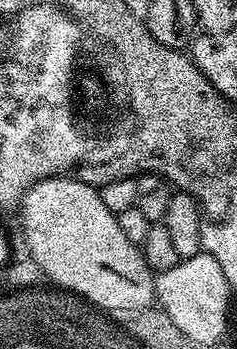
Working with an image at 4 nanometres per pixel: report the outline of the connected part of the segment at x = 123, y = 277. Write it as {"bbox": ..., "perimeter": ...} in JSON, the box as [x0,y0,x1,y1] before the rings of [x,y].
{"bbox":[19,176,155,309],"perimeter":[[[73,176],[44,178],[36,182],[30,190],[24,191],[19,203],[21,214],[25,217],[25,242],[36,266],[48,270],[50,283],[80,296],[87,302],[104,304],[111,309],[147,309],[155,302],[155,274],[145,263],[145,256],[136,242],[127,240],[123,228],[119,228],[117,215],[103,204],[98,187],[88,186]]]}

